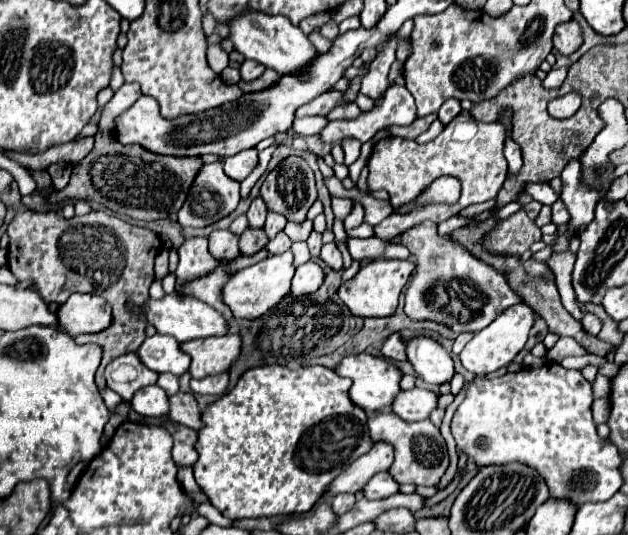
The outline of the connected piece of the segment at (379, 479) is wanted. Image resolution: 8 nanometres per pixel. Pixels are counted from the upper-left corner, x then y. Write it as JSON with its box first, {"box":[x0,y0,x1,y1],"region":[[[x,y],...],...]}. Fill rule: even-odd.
{"box":[363,472,399,500],"region":[[[379,472],[365,484],[363,492],[365,492],[365,498],[369,500],[381,500],[381,498],[397,494],[399,484],[393,480],[393,476],[389,476],[389,472]]]}

